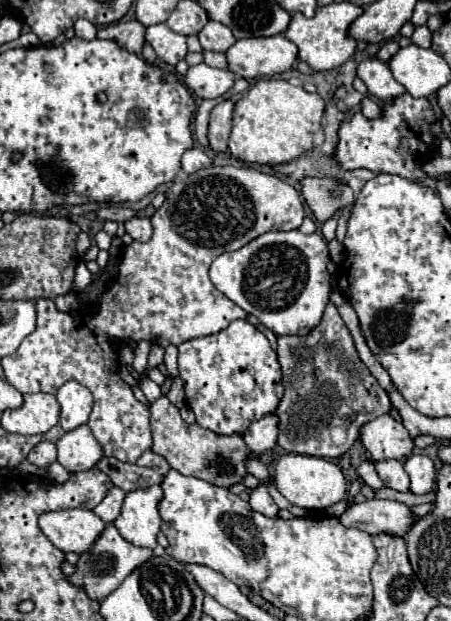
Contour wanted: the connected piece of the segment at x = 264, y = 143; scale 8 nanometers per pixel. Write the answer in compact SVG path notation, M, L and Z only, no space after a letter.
M284 79L256 81L234 107L232 135L228 141L230 153L240 161L258 165L278 165L298 159L312 149L312 135L320 131L324 105L318 93L308 93Z

